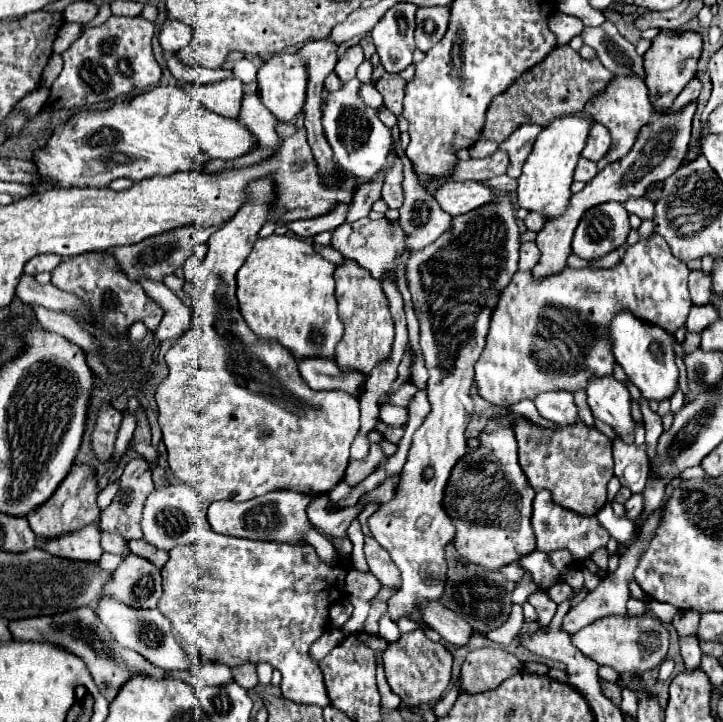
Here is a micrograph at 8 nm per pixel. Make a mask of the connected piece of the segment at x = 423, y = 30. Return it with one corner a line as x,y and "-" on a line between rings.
434,6
434,8
418,8
416,10
416,46
422,52
428,52
434,44
438,44
450,20
450,8

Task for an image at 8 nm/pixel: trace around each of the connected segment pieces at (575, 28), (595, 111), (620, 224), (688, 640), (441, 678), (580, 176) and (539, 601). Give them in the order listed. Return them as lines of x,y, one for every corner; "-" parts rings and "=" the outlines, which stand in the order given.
554,12
548,18
548,28
556,36
556,46
566,46
566,44
570,44
570,40
574,36
580,36
582,22
578,18
574,18
574,16
568,16
568,14
562,14
562,12
=
634,74
632,76
616,76
598,98
592,98
584,106
584,110
592,118
596,118
600,124
604,124
612,134
612,146
610,146
608,154
598,162
600,168
604,168
606,164
612,164
612,162
620,160
622,156
626,156
630,152
632,144
636,142
636,134
640,132
640,128
646,126
650,122
650,116
654,114
654,106
650,104
650,98
648,98
648,88
=
620,202
590,208
572,238
572,252
584,260
598,260
626,244
630,232
628,212
=
680,636
680,654
684,658
684,664
686,664
688,672
700,668
702,652
700,652
696,636
=
414,630
408,634
402,634
400,640
392,642
384,658
384,672
386,680
390,684
390,690
400,696
402,704
406,706
420,706
430,700
442,698
448,682
450,682
450,668
452,668
452,654
440,644
426,638
424,630
=
580,158
578,166
576,166
576,172
574,172
574,180
590,182
598,172
600,172
600,170
598,170
596,162
590,162
590,160
586,160
586,158
=
534,592
528,602
536,608
536,612
538,612
538,622
540,622
540,624
552,620
552,616
554,616
554,612
556,612
556,604
554,604
544,592

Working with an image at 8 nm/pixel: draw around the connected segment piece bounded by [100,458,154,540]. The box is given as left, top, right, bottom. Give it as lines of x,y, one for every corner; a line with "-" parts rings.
142,458
130,460
120,476
120,486
112,504
100,514
100,528
110,534
120,534
124,540
142,538
140,514
152,490
154,482
148,462

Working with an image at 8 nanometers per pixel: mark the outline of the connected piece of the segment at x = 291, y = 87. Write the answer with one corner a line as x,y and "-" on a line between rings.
284,52
270,56
258,70
258,96
262,104
280,120
290,122
302,112
304,106
304,94
306,94
306,82
308,82
308,70
304,66
304,60
298,58
296,52

